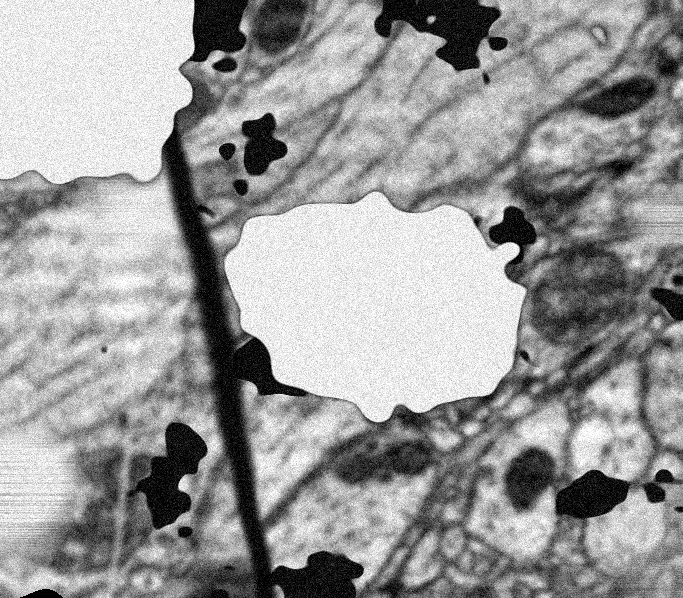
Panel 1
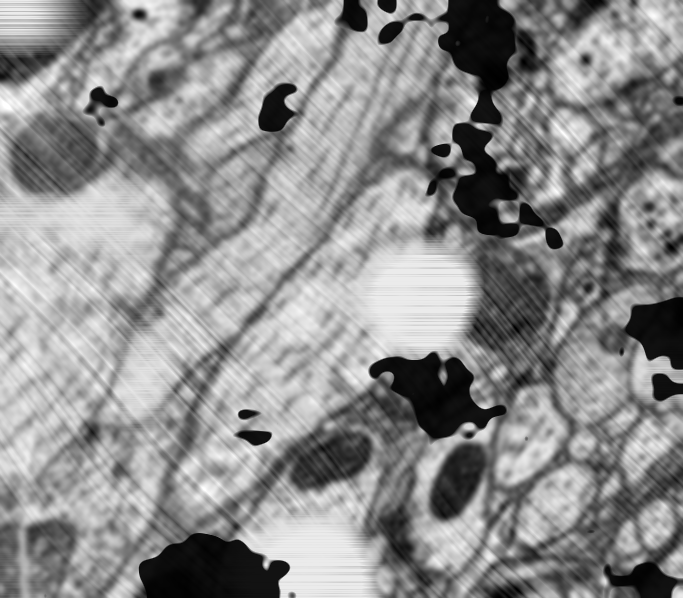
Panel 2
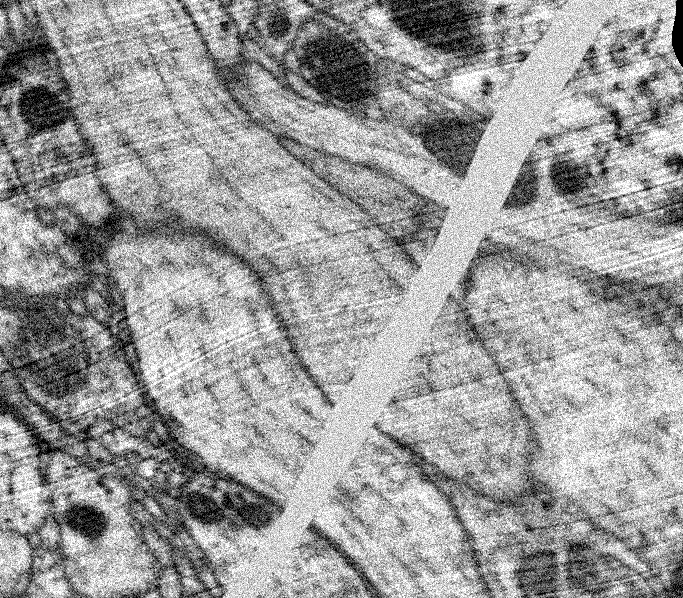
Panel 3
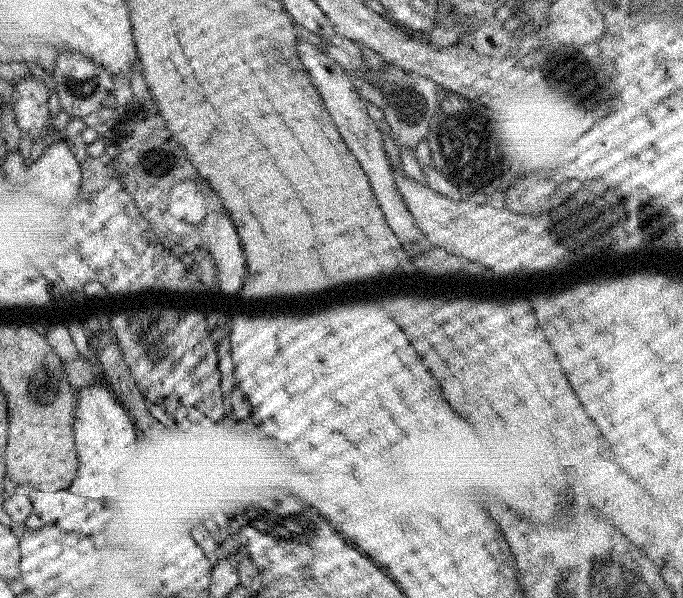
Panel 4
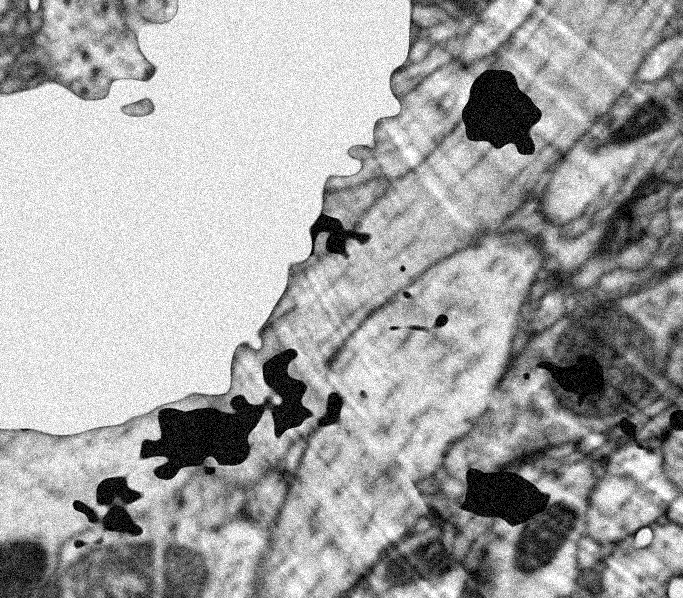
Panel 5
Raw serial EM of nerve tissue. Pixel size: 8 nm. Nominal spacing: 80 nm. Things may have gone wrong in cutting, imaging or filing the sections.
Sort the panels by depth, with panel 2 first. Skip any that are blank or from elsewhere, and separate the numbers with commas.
2, 5, 1, 3, 4

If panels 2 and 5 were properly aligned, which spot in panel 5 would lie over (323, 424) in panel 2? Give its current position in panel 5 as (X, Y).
(411, 524)

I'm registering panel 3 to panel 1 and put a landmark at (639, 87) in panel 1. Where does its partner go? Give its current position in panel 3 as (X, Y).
(30, 89)

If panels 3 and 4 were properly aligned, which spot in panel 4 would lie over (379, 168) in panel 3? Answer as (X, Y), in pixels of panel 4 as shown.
(481, 263)

